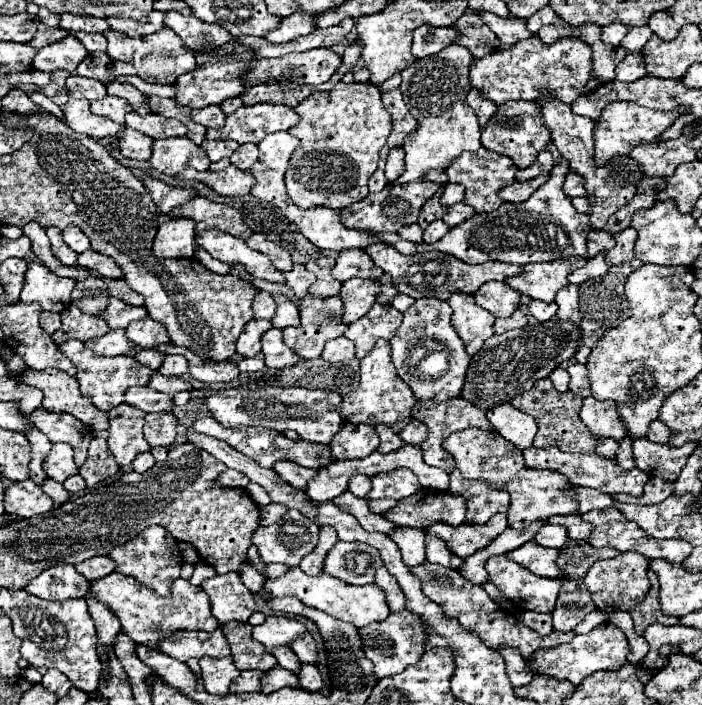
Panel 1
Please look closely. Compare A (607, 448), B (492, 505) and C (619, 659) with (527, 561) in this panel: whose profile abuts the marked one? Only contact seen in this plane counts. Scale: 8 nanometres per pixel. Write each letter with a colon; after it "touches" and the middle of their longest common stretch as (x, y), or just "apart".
A: apart
B: apart
C: apart

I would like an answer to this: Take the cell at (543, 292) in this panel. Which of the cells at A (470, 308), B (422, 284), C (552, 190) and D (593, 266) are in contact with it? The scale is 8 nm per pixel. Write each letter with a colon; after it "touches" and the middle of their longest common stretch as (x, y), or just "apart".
A: apart
B: touches (513, 275)
C: touches (553, 259)
D: touches (575, 271)

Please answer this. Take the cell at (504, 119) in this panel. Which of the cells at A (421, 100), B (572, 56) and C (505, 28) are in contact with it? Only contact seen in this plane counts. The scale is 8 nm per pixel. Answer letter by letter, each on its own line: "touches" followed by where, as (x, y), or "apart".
A: touches (479, 138)
B: touches (518, 99)
C: apart

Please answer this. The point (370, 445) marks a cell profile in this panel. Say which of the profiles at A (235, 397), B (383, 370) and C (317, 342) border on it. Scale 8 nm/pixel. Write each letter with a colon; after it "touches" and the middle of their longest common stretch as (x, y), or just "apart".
A: touches (334, 434)
B: touches (360, 423)
C: apart

